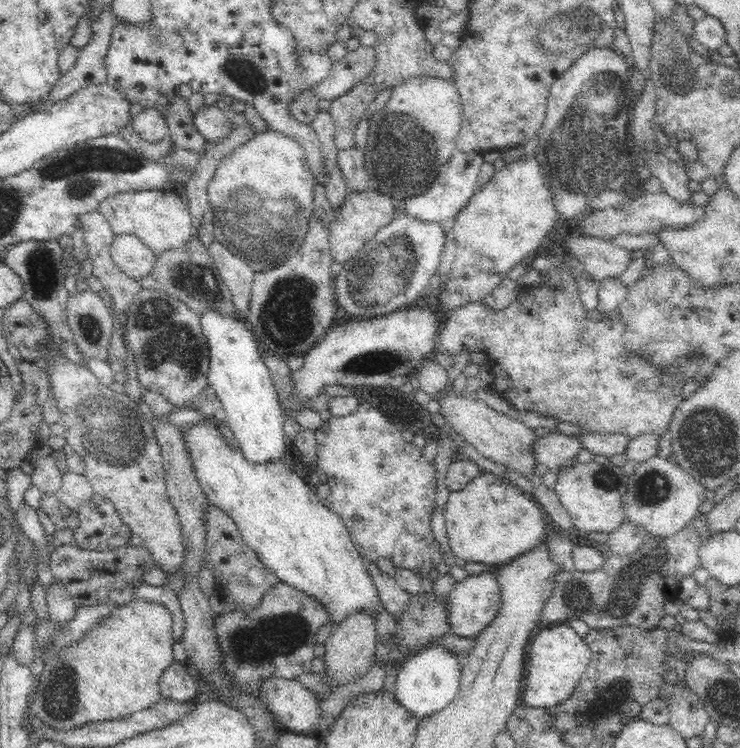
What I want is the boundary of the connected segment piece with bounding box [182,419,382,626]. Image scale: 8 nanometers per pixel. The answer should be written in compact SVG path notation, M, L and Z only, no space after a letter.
M212 419L186 425L190 428L182 439L192 460L194 475L204 494L210 503L232 518L244 542L256 553L262 564L279 578L279 582L300 590L306 596L312 596L312 599L324 605L332 626L346 620L346 616L364 610L377 618L382 610L378 591L374 588L370 573L366 573L368 569L350 538L345 522L316 495L310 482L302 479L296 472L289 455L278 461L256 465L244 459L244 453L238 446L230 447L226 443Z

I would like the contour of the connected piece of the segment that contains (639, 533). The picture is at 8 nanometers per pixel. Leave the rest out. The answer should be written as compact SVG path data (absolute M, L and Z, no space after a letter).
M633 522L620 523L607 537L603 551L605 557L609 554L628 556L632 554L646 540L645 530Z

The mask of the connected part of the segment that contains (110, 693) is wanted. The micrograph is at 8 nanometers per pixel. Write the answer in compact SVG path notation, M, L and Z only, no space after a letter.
M134 599L119 606L92 630L88 630L82 640L66 644L64 650L44 664L29 699L31 710L50 728L70 730L98 720L122 720L134 712L150 708L161 699L159 680L162 673L175 661L172 648L174 641L172 614L164 606L143 599Z

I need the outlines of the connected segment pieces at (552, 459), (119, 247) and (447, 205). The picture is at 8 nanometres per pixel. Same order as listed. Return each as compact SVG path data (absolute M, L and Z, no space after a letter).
M550 432L549 435L538 437L531 446L534 449L536 463L544 464L554 474L562 468L565 461L585 456L584 446L576 436L560 432Z
M133 234L115 235L109 251L116 266L137 281L152 272L157 260L157 254Z
M455 150L452 158L442 164L438 169L436 178L432 180L432 184L428 186L428 190L424 190L424 194L418 194L414 198L406 200L406 206L402 206L401 212L413 216L424 222L442 222L448 218L454 218L472 198L472 195L478 190L476 184L480 167L484 164L483 152L460 152Z

